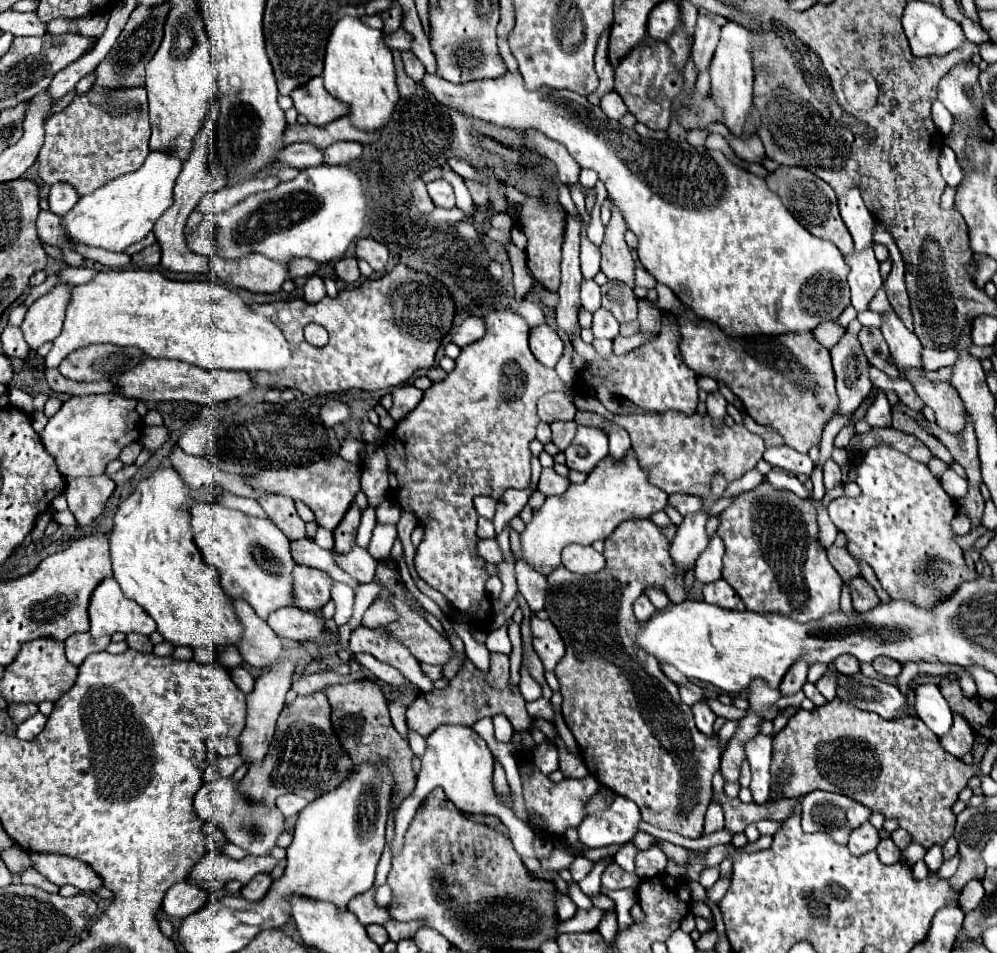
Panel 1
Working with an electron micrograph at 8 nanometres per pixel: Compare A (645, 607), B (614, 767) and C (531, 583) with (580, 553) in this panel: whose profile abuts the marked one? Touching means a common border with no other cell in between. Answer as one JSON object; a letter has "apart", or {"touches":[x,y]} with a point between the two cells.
{"A":"apart","B":{"touches":[594,572]},"C":"apart"}

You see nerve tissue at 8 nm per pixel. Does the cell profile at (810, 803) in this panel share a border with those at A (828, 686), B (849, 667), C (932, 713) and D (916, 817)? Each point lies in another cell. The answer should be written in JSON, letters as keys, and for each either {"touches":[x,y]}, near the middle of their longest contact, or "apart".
{"A":"apart","B":"apart","C":"apart","D":{"touches":[841,794]}}

